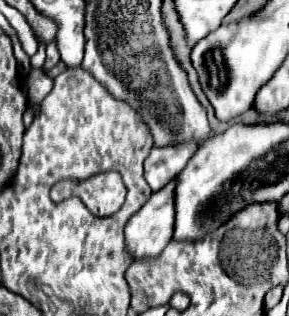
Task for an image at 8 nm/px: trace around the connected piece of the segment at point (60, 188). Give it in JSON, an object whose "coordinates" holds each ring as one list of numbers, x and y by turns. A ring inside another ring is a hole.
{"coordinates":[[104,172,84,182,62,182,54,186,54,202,66,198,80,198,94,216,112,216,122,208,126,198,126,186,118,172]]}

